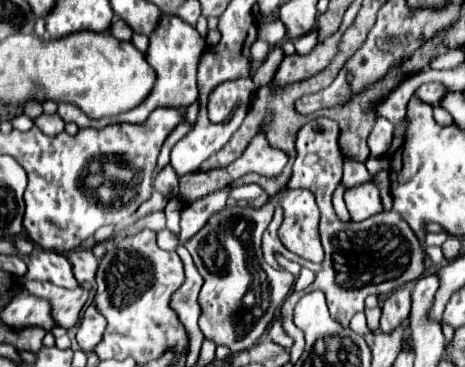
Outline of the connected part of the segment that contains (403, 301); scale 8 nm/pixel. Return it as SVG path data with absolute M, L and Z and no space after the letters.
M400 287L398 291L392 291L384 303L382 303L382 319L380 319L380 329L382 331L392 331L402 319L410 315L410 291L406 287Z

